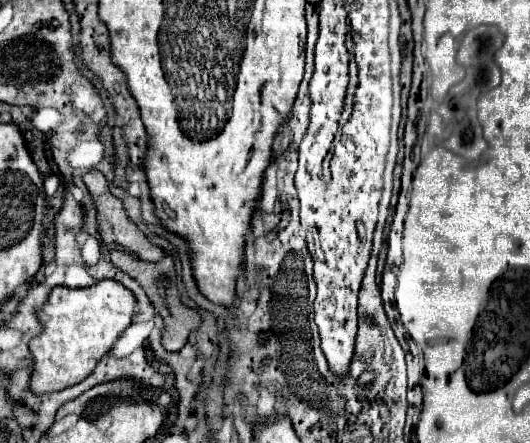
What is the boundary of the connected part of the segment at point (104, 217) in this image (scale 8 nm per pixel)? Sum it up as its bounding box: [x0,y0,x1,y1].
[83,170,165,262]

